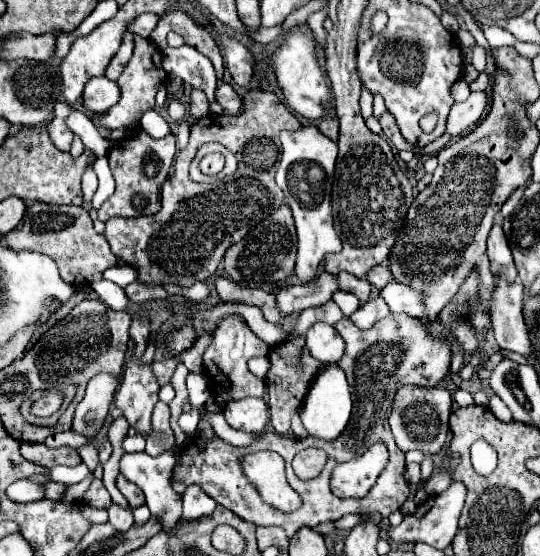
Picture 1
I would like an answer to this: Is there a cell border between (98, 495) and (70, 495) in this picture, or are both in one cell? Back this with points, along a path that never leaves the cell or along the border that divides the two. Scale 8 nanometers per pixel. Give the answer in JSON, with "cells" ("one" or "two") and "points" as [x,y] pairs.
{"cells":"two","points":[[83,502],[84,493],[90,487],[91,483],[93,482],[93,478]]}

